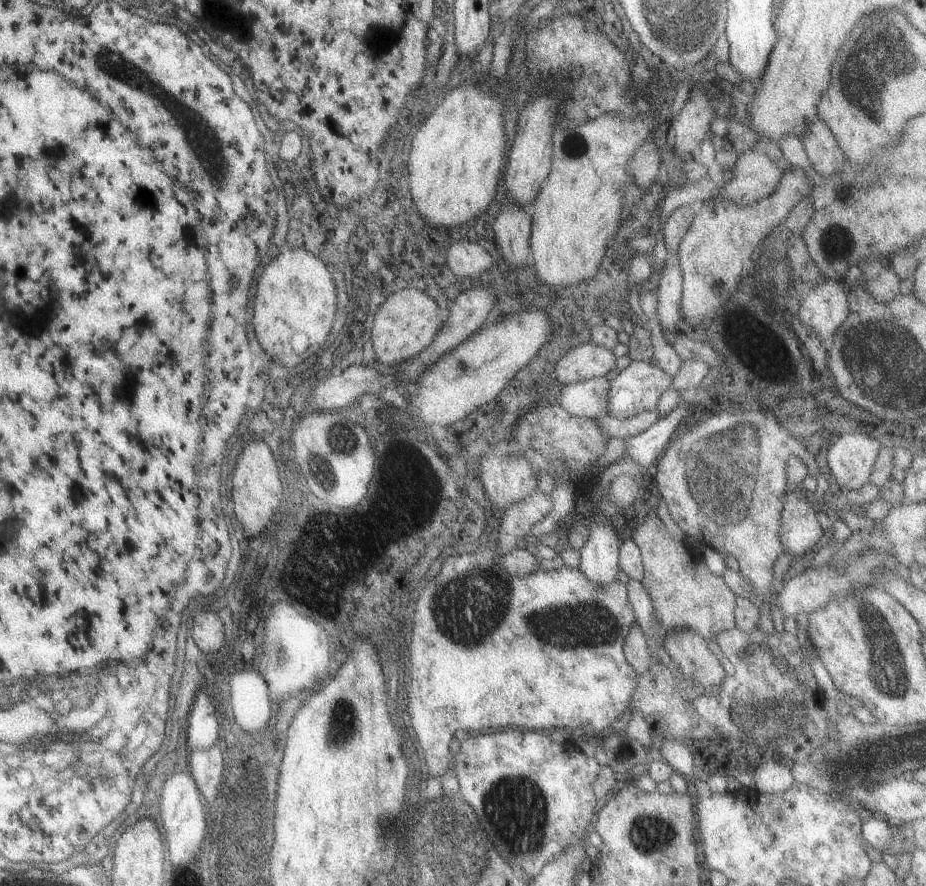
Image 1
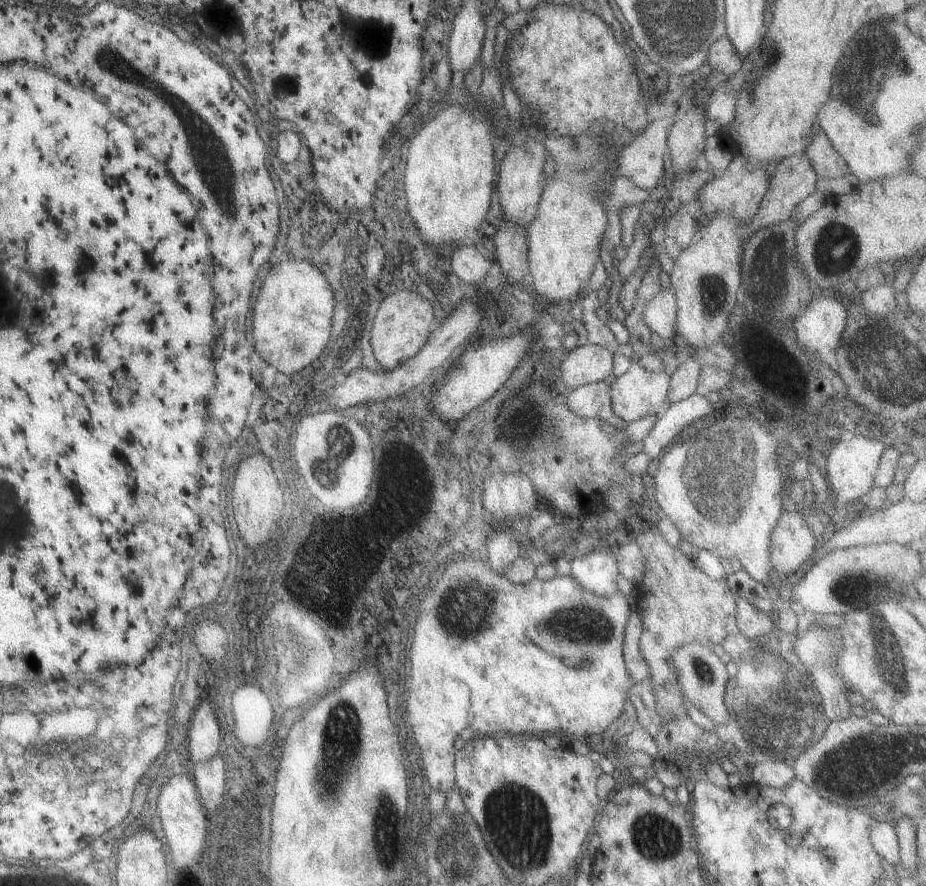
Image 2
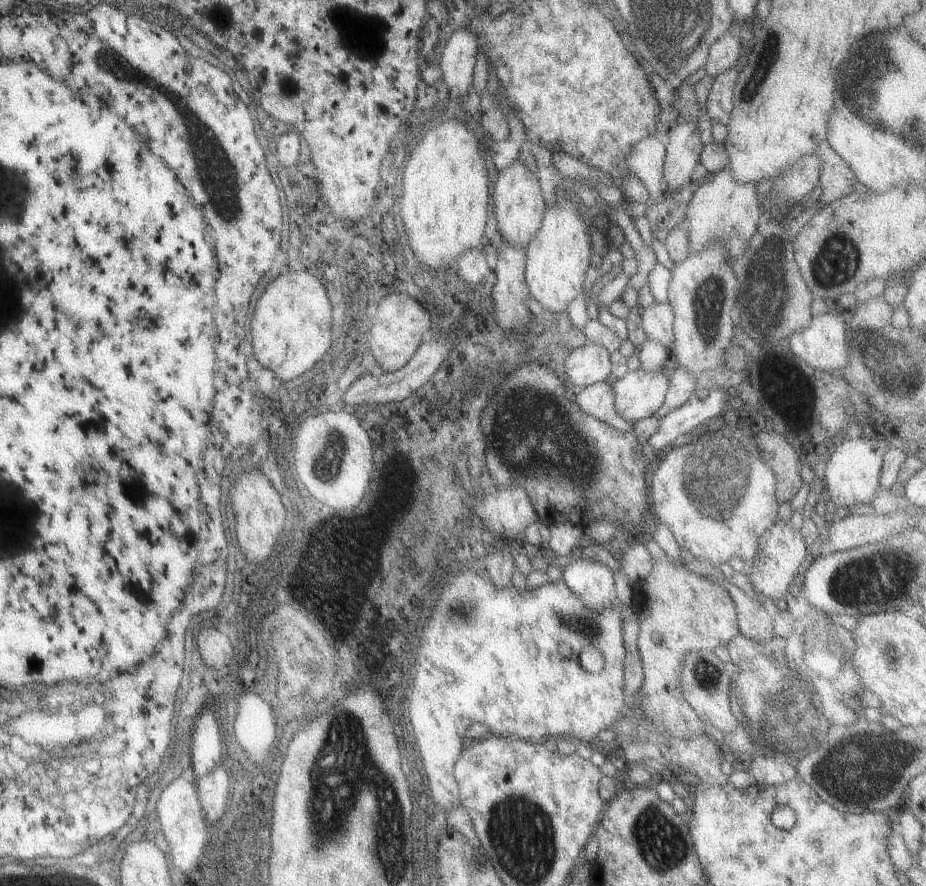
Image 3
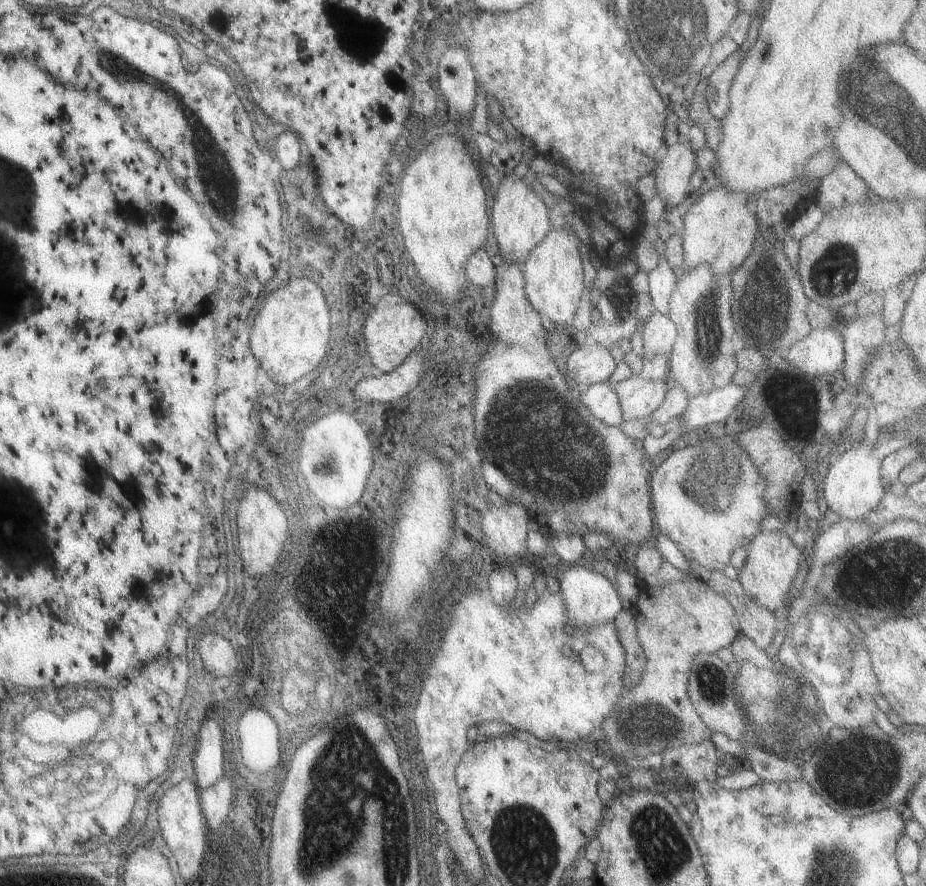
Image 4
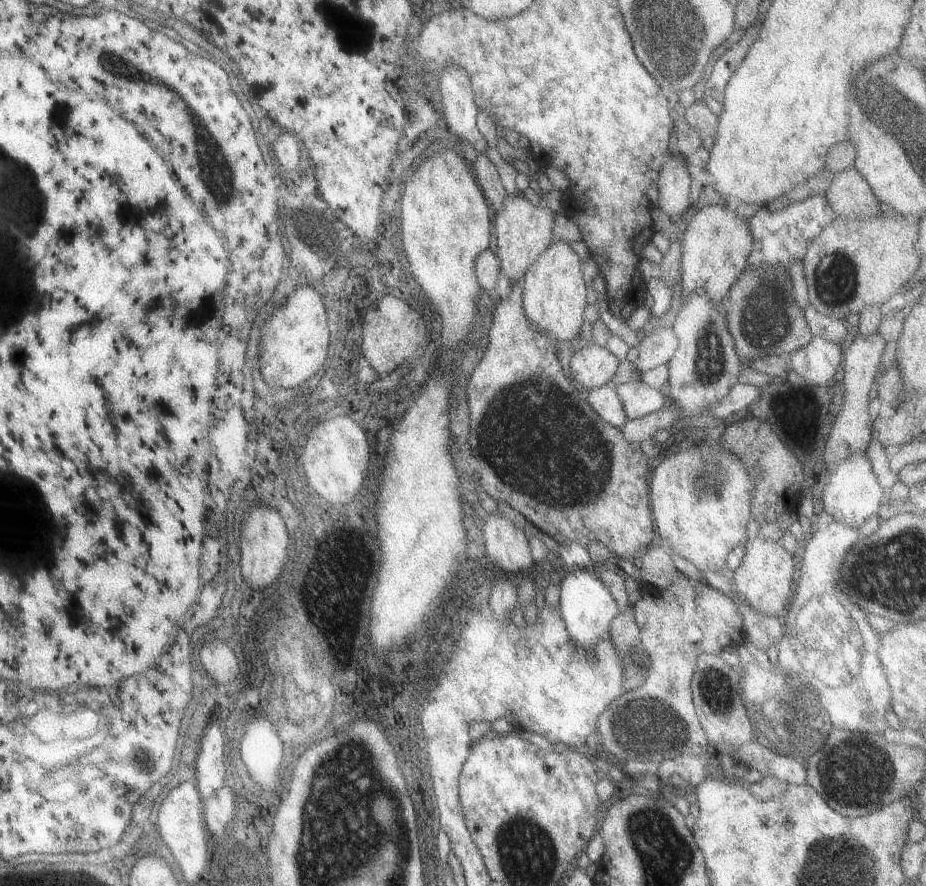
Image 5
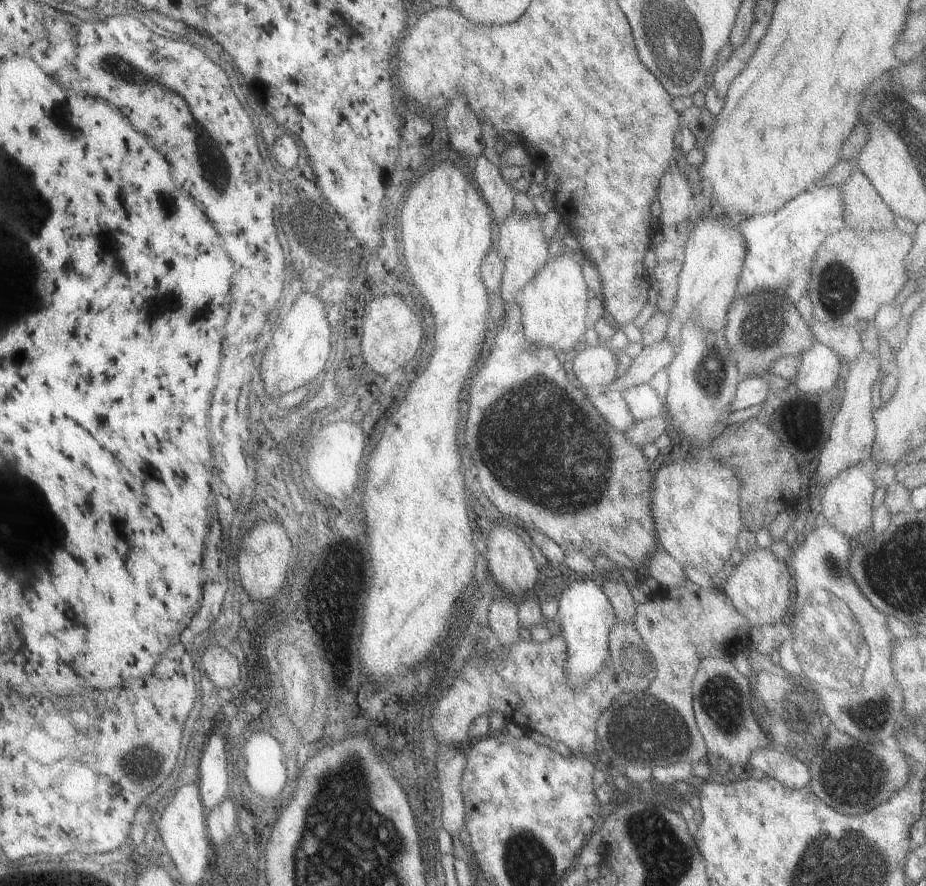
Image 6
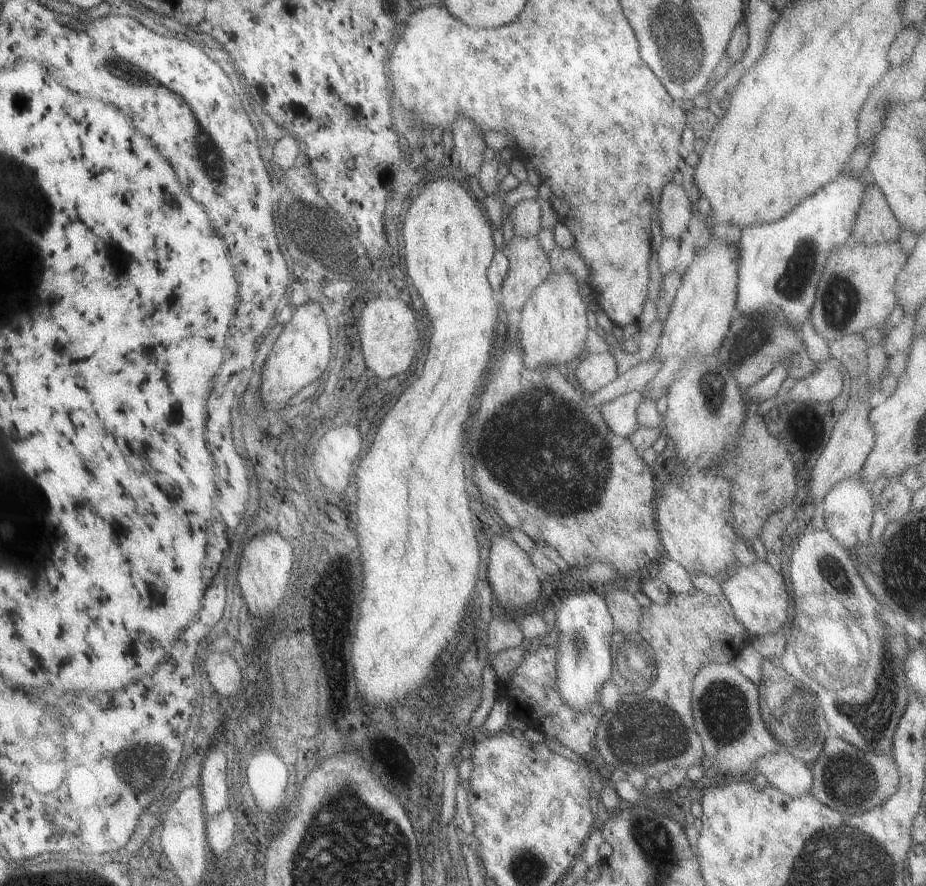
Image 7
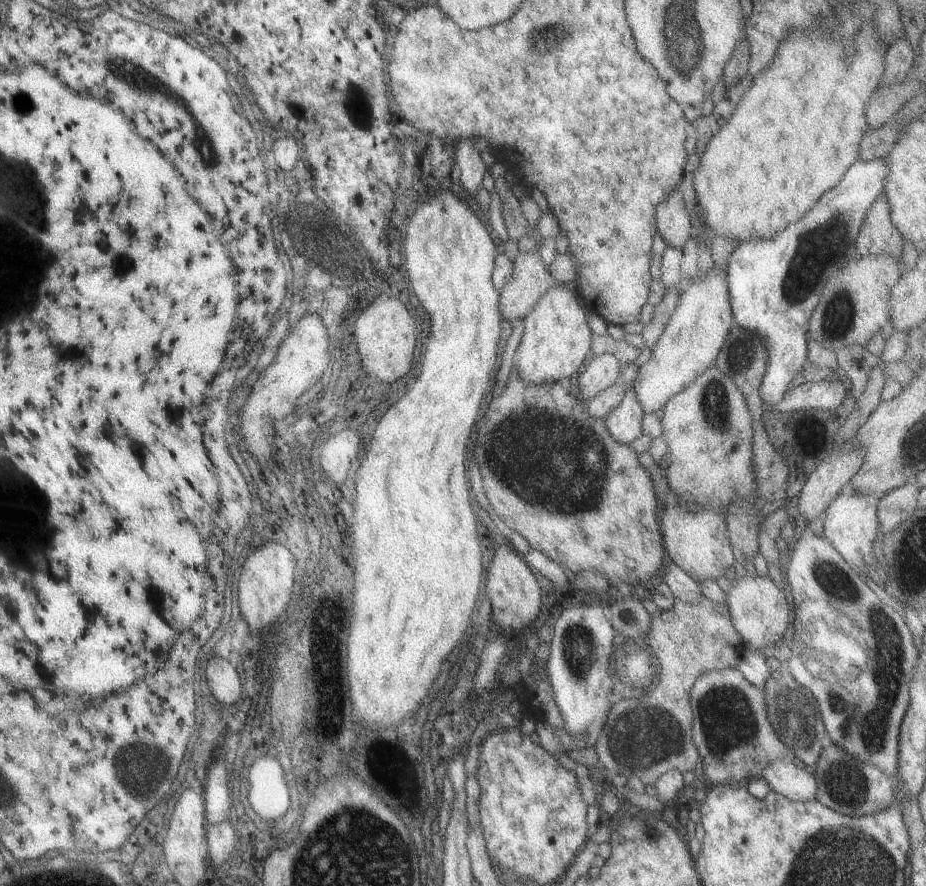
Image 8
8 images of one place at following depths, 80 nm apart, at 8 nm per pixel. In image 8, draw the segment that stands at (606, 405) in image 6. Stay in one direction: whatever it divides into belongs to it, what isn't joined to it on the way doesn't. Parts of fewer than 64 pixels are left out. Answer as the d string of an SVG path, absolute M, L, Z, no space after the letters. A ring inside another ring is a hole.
M626 390L617 406L603 419L607 432L618 443L629 445L641 433L641 406L633 390Z

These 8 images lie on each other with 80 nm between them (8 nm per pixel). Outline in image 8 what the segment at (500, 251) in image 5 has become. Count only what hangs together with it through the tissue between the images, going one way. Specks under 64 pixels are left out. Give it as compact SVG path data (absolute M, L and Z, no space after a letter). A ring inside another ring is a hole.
M518 250L511 266L511 277L498 291L497 310L507 322L521 320L539 300L541 292L555 284L538 252Z

